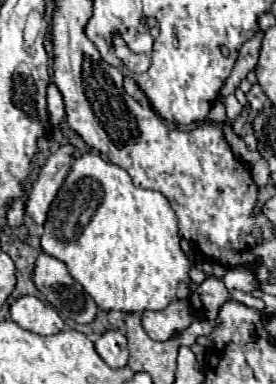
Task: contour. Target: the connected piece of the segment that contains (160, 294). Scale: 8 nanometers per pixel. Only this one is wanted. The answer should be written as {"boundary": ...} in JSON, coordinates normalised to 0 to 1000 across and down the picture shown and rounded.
{"boundary":[[[315,396],[272,411],[185,531],[163,573],[163,604],[149,615],[149,646],[163,661],[221,677],[250,698],[250,714],[301,740],[359,807],[518,813],[591,807],[620,786],[685,771],[678,740],[692,677],[663,661],[649,625],[641,557],[583,500],[496,490],[438,432],[380,422],[344,396]]]}

